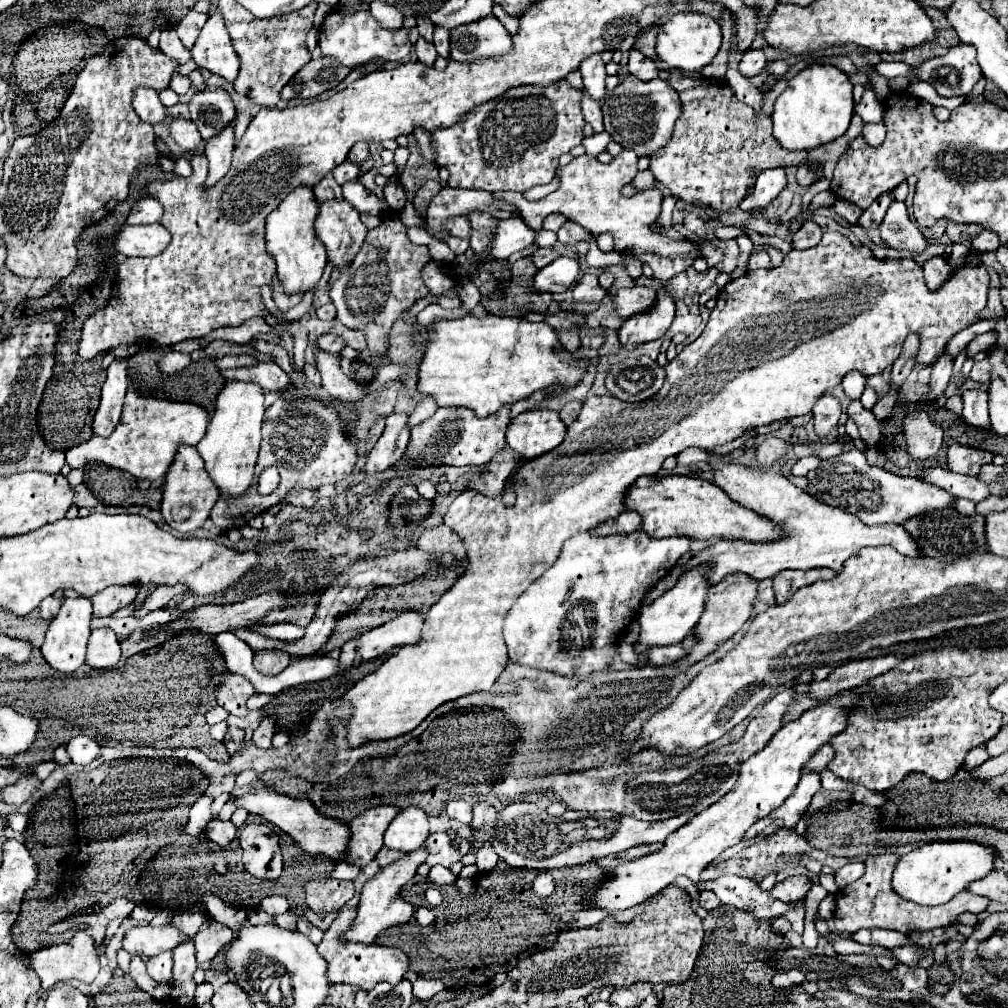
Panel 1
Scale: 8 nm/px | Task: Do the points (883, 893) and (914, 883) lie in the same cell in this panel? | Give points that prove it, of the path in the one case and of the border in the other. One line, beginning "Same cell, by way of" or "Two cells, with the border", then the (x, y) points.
Two cells, with the border (901, 856), (892, 875), (892, 887), (905, 900), (913, 901), (918, 905), (938, 906), (948, 903), (958, 893), (968, 890)

